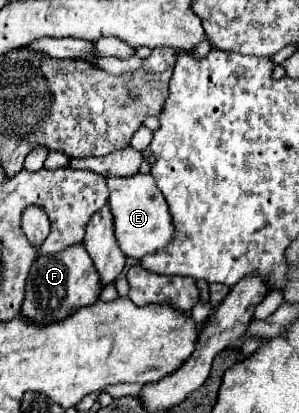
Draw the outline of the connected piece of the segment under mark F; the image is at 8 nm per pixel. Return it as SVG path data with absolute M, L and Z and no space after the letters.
M72 245L56 255L40 255L28 273L26 297L22 303L22 317L36 325L48 325L70 317L76 309L92 305L98 301L102 291L100 277L94 269L90 255L84 251L84 245Z

